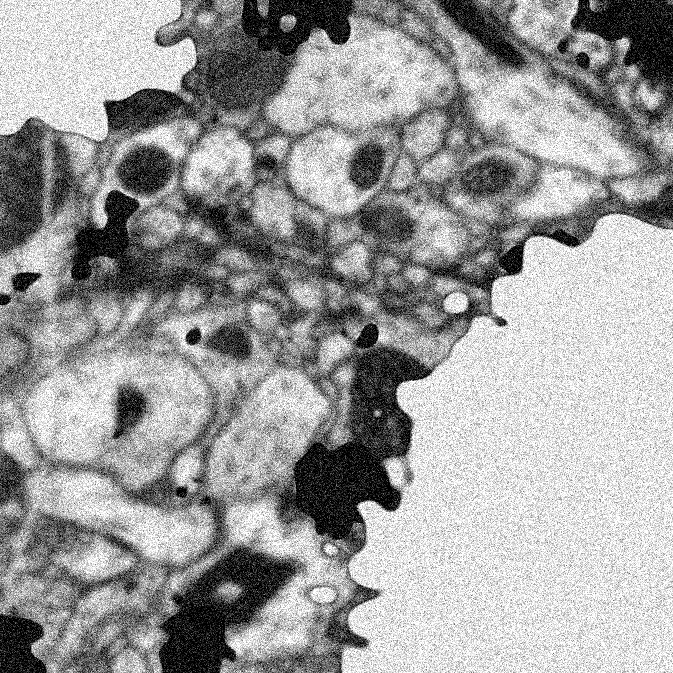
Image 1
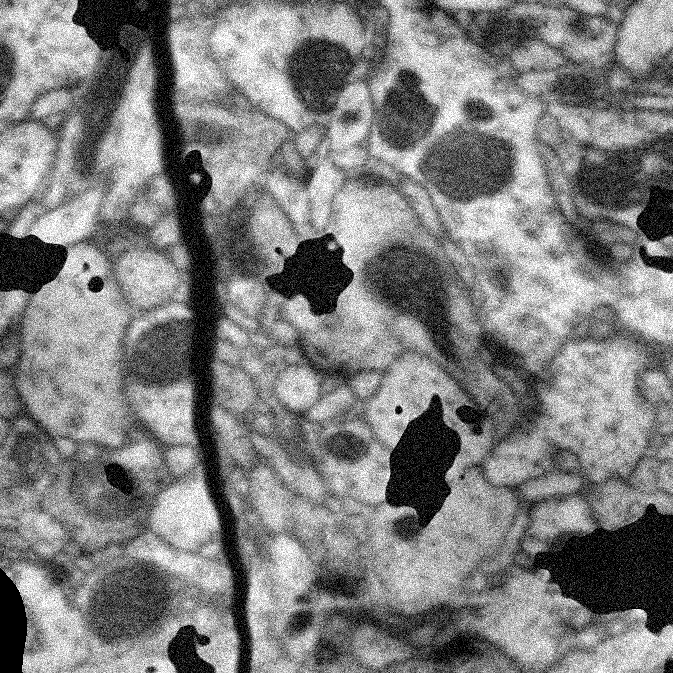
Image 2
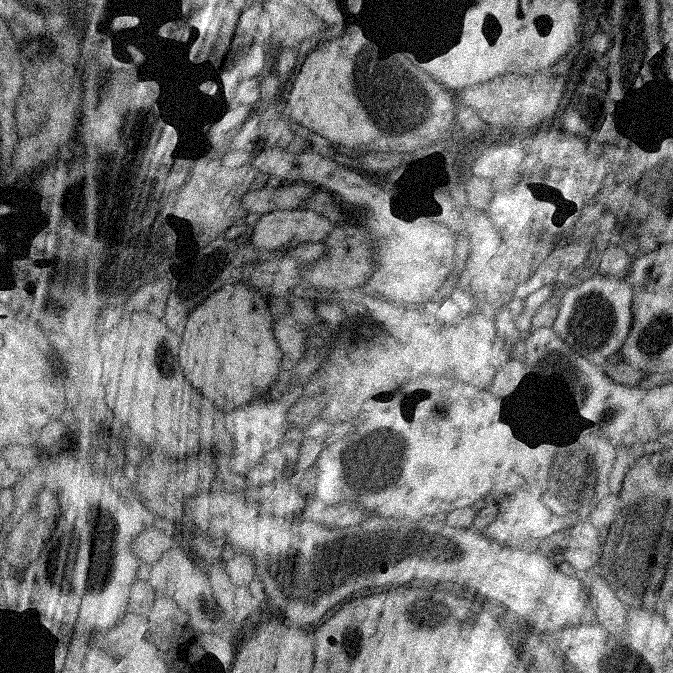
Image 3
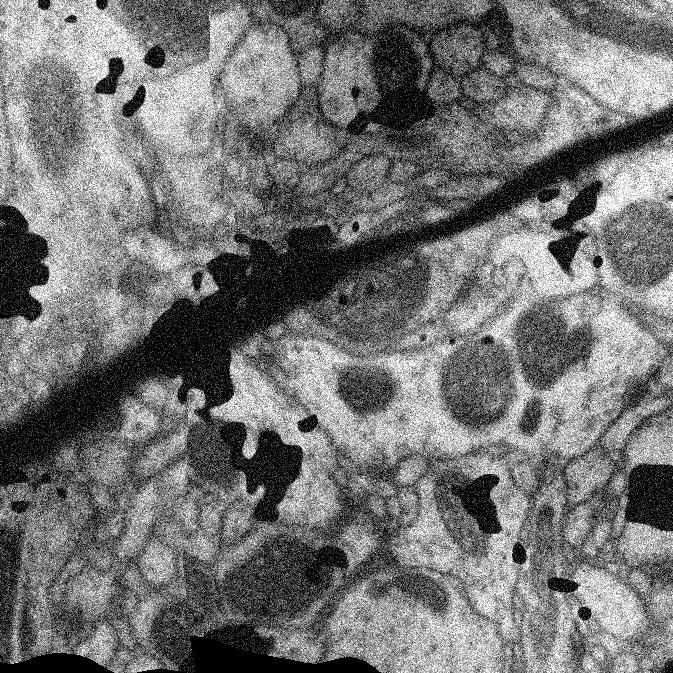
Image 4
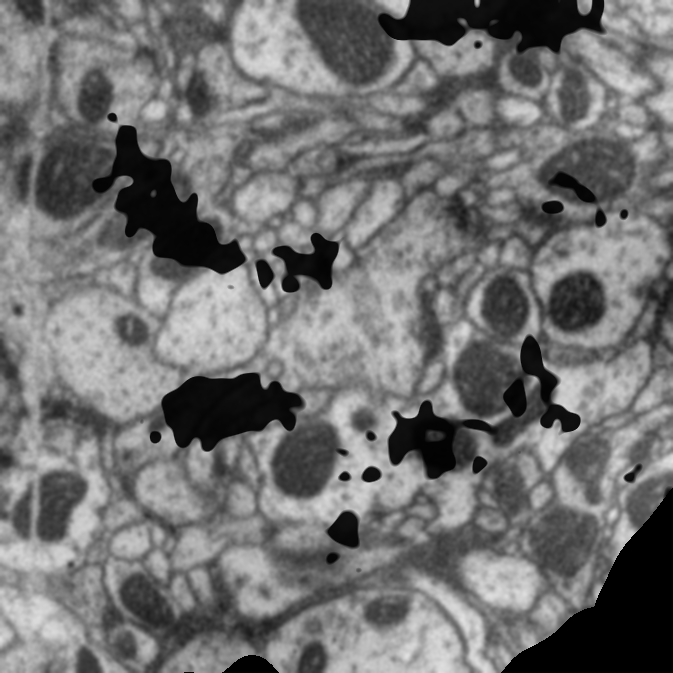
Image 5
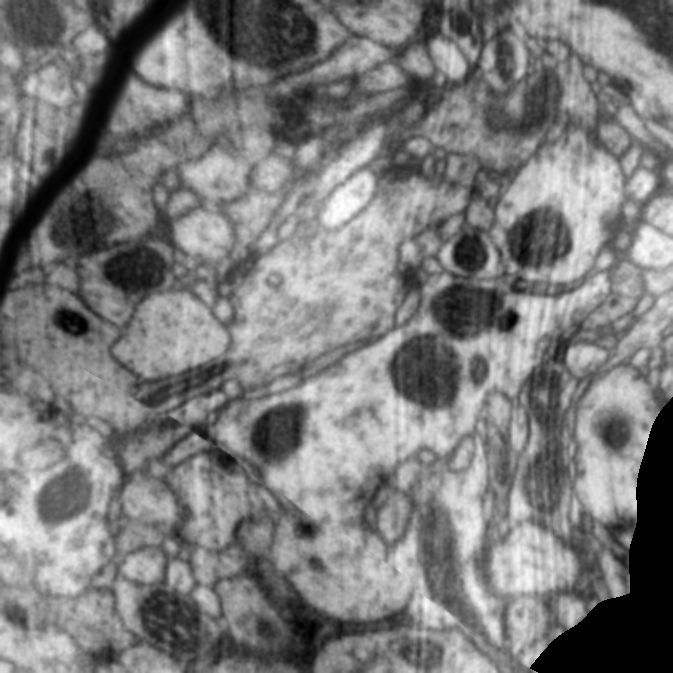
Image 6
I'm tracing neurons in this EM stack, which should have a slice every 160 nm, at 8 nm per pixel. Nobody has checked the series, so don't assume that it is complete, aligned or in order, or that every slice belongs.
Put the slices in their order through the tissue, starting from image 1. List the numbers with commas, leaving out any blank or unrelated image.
1, 4, 2, 6, 5, 3

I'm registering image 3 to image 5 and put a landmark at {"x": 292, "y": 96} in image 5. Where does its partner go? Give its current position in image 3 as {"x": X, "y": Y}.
{"x": 340, "y": 153}

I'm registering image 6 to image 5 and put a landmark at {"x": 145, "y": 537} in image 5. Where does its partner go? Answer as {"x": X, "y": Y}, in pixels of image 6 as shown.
{"x": 151, "y": 552}

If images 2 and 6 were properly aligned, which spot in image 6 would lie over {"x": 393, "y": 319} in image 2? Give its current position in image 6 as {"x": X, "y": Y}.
{"x": 270, "y": 323}

